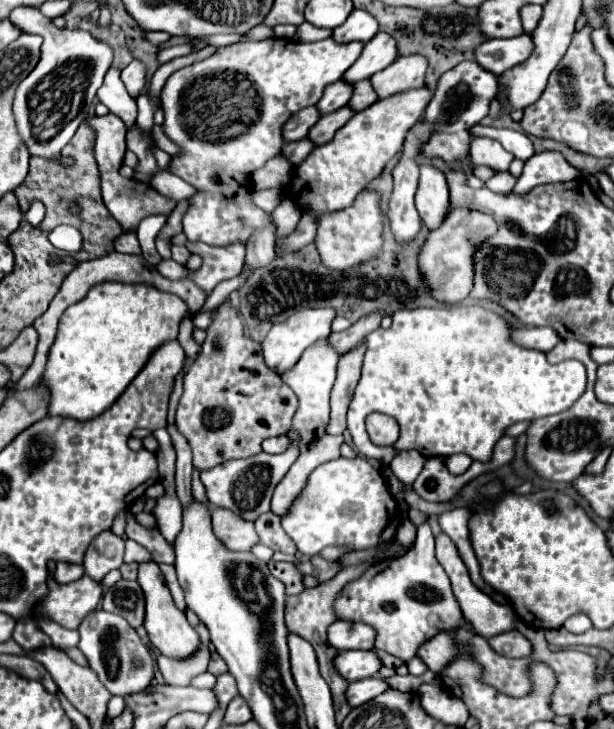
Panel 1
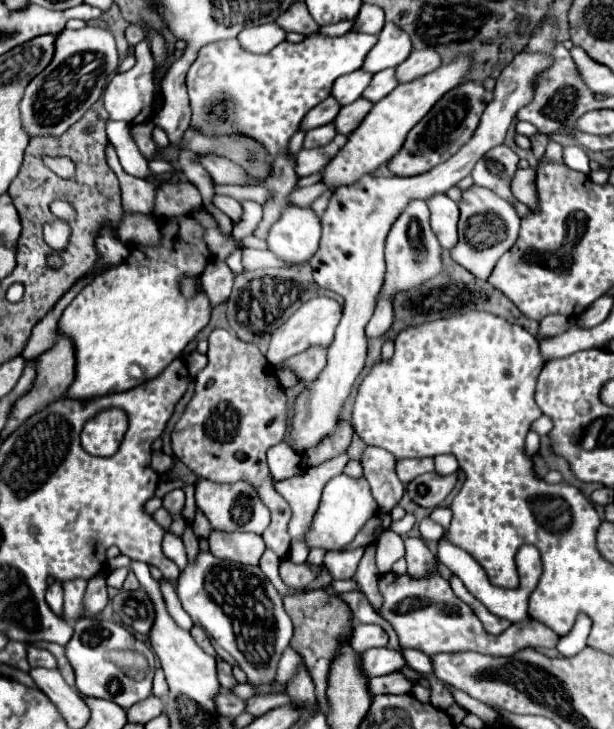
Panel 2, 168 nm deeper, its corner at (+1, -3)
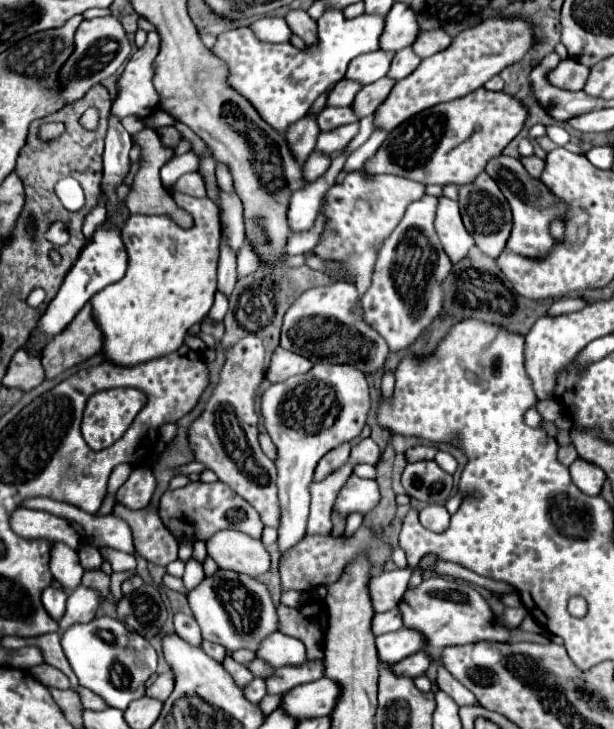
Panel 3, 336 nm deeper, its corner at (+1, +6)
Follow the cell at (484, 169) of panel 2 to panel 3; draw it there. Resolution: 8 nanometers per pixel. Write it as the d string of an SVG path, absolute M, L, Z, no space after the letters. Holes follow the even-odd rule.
M499 155L495 159L489 159L485 173L499 185L501 193L507 197L511 211L513 211L513 231L511 231L511 239L507 241L507 249L519 255L525 255L525 257L545 257L553 247L553 237L549 233L549 221L553 217L563 219L565 207L559 201L555 201L555 195L551 195L543 183L531 179L531 175L523 171L521 161L515 157Z

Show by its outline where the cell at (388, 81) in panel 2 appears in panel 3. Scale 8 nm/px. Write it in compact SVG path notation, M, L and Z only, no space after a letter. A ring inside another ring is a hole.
M407 47L403 51L397 51L395 57L393 57L393 61L391 61L391 67L389 67L387 77L399 81L399 79L407 77L411 71L415 71L415 67L419 63L421 63L421 59L411 51L411 47Z

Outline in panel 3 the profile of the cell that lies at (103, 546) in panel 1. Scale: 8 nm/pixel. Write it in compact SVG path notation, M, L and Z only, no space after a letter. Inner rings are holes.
M79 585L67 599L67 611L59 621L59 633L63 633L71 623L87 623L95 617L97 607L101 603L101 593L97 589Z

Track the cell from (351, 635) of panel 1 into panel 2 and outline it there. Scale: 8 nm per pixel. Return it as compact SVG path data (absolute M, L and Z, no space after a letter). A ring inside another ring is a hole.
M357 624L351 632L351 646L357 652L387 646L387 642L389 642L389 636L379 624Z

